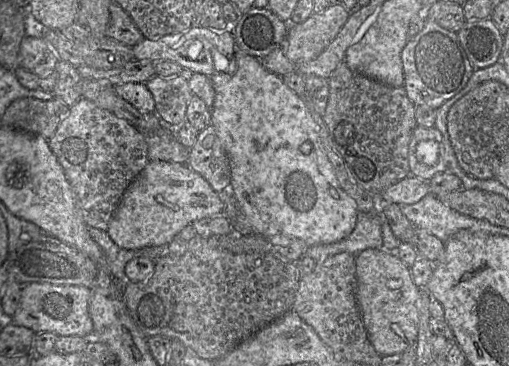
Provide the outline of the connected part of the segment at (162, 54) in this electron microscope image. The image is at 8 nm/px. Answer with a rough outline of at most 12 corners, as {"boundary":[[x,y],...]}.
{"boundary":[[201,24],[132,46],[137,60],[170,60],[193,73],[218,72],[214,53],[237,70],[231,30]]}

